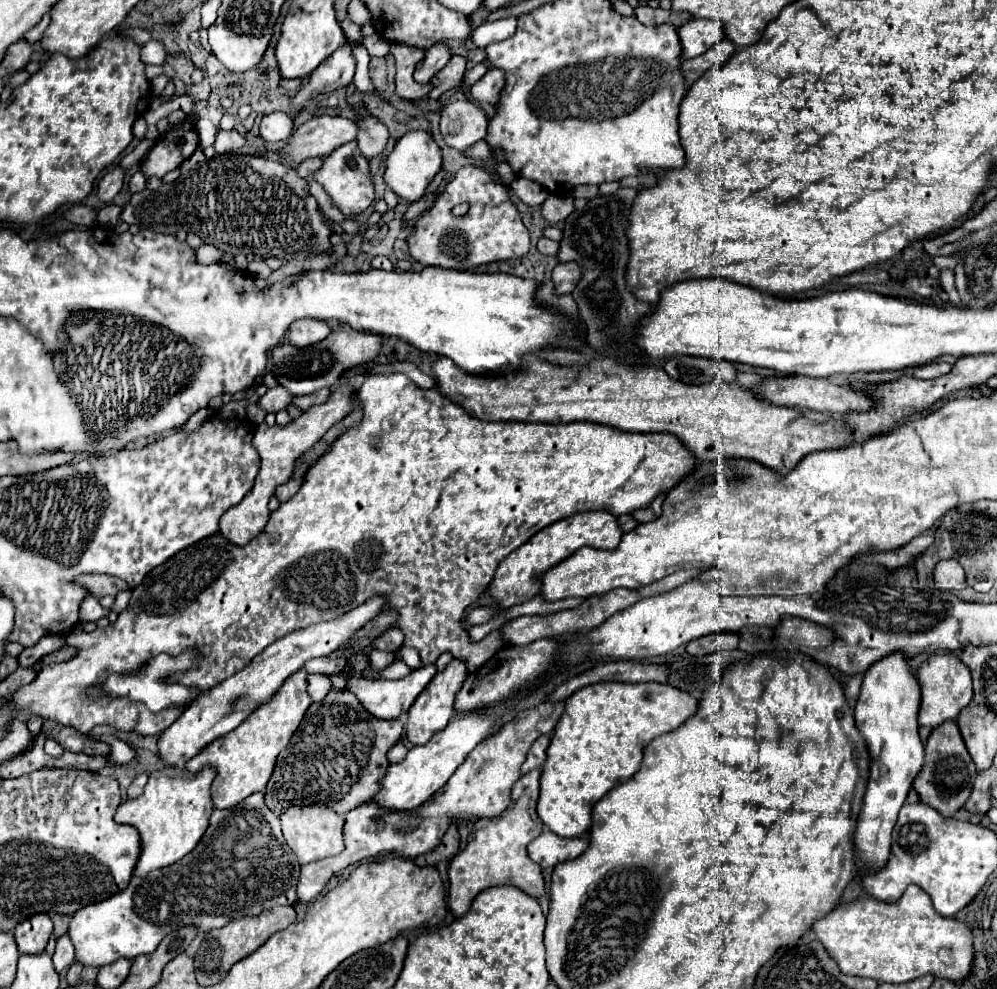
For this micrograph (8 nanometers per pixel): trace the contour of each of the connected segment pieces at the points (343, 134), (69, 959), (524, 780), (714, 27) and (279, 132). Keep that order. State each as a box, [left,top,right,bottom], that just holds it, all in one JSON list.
[[285,115,359,163],[53,935,75,973],[447,769,545,917],[677,19,723,59],[259,113,293,143]]

